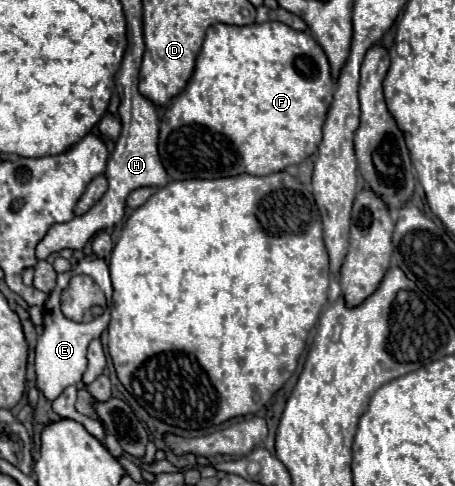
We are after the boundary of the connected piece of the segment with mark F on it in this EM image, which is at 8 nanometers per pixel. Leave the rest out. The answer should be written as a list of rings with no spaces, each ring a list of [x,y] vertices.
[[[264,22],[264,24],[250,24],[250,26],[228,26],[228,24],[214,24],[206,32],[204,46],[198,54],[194,74],[182,94],[178,94],[170,106],[164,112],[162,124],[160,124],[160,158],[162,164],[172,180],[190,180],[190,178],[216,178],[216,176],[238,176],[240,172],[248,172],[254,176],[268,176],[268,172],[282,172],[292,164],[302,164],[306,158],[316,154],[318,144],[322,140],[322,124],[326,118],[326,112],[332,104],[332,92],[334,92],[334,78],[330,72],[328,58],[324,50],[318,46],[318,42],[306,34],[292,30],[290,26],[282,22]]]

